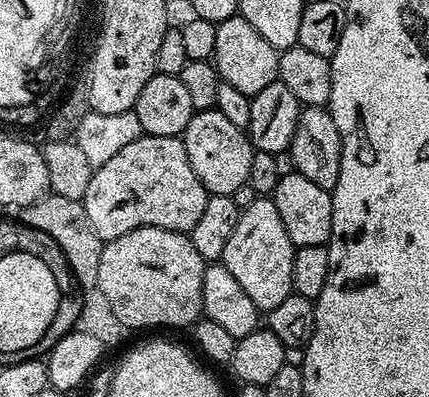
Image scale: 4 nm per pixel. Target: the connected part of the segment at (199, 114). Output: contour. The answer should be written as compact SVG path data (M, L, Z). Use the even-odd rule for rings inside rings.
M216 110L194 111L191 122L187 122L183 133L187 162L195 170L195 178L203 182L209 196L232 196L239 186L249 182L252 156L255 151L246 129L235 126Z

